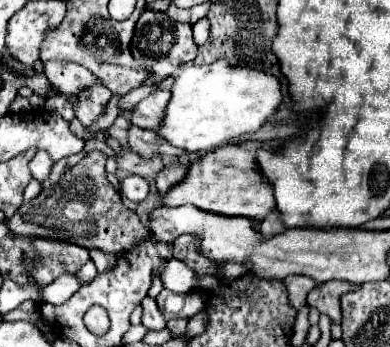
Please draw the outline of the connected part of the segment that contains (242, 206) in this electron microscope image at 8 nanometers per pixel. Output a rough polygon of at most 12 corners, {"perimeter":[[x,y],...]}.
{"perimeter":[[237,143],[195,159],[159,205],[225,217],[269,215],[273,187],[259,147]]}

